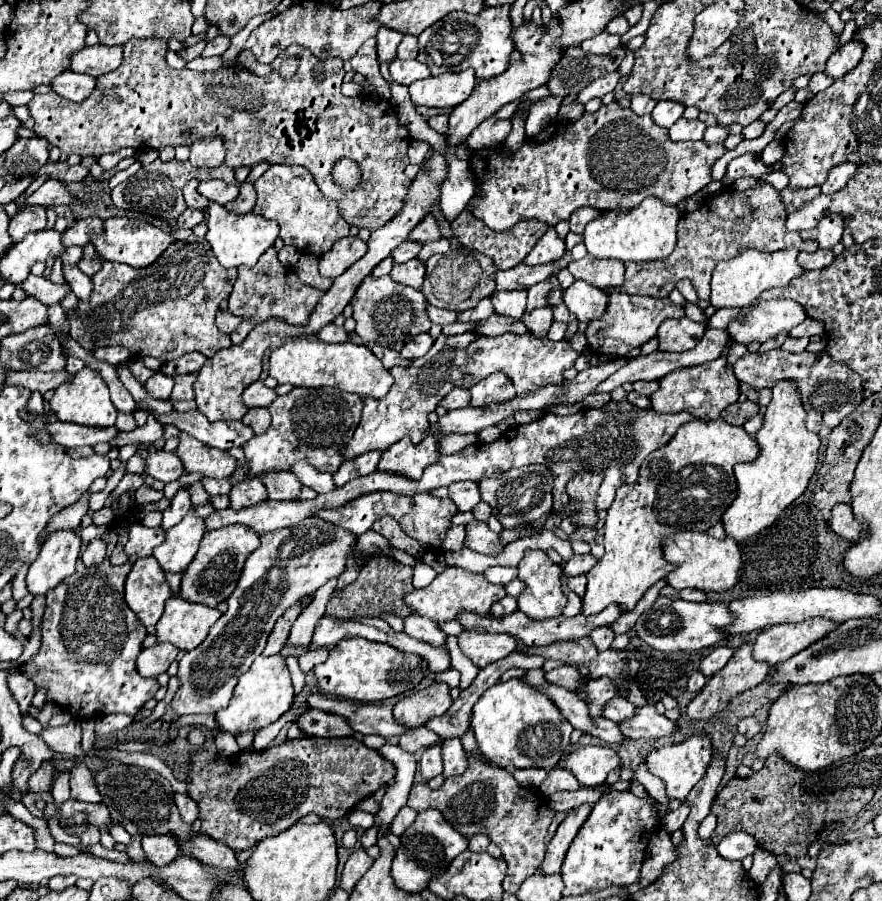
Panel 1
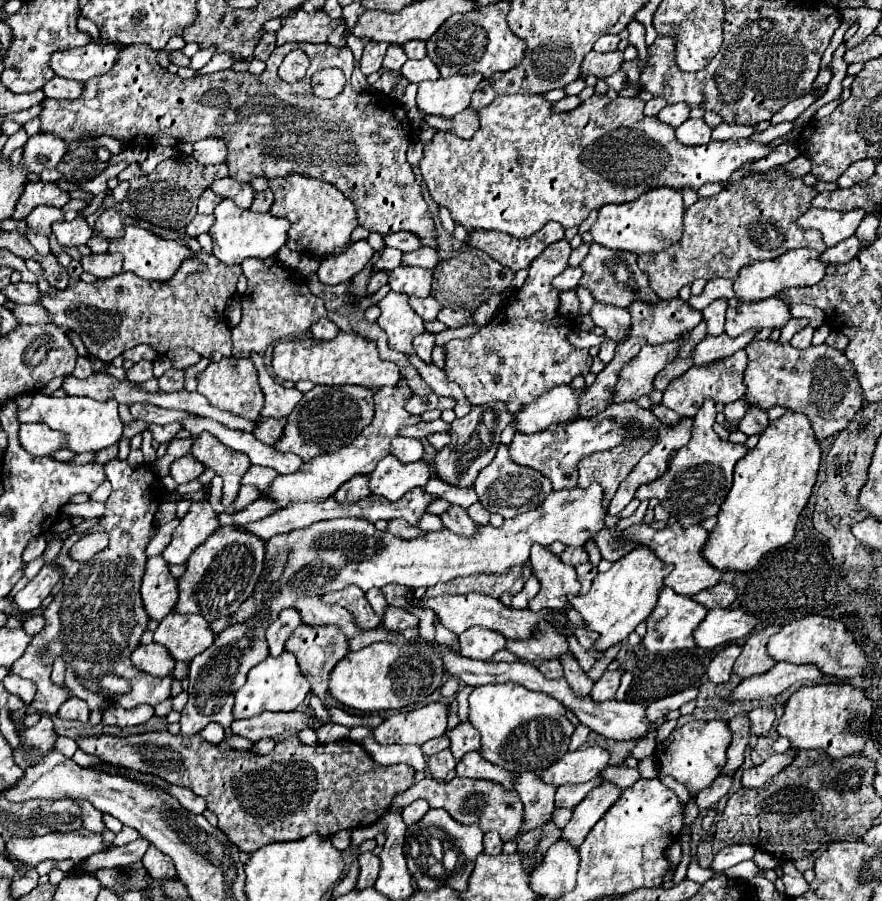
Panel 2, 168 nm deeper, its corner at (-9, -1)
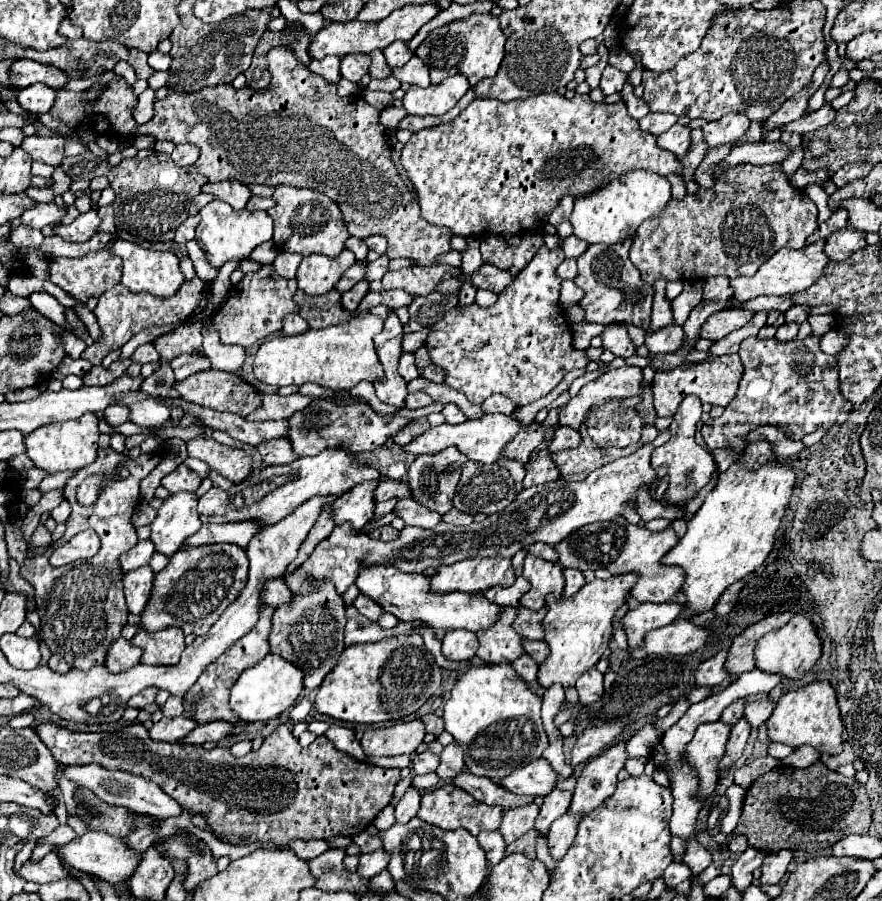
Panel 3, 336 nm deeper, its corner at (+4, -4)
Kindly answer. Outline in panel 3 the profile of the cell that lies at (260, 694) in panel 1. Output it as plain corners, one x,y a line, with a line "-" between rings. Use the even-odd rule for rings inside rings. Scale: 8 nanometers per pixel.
268,654
256,666
250,666
246,672
240,674
240,678
236,680
236,684
230,690
230,708
244,722
276,718
284,710
288,710
296,702
296,698
300,696
302,678
304,678
304,672
300,668
282,660
278,654

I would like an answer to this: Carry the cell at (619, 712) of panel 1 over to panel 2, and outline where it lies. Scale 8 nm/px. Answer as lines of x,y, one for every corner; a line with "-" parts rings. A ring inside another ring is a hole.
567,653
567,655
561,657
561,663
563,663
563,669
565,669
565,679
567,679
569,687
573,689
575,697
589,697
595,681
589,679
589,675
581,669
577,659

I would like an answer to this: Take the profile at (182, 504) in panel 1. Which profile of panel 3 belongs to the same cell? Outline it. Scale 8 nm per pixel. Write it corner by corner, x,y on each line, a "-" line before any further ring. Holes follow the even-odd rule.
140,540
134,548
130,548
126,554
122,554
120,558
120,566
122,566
122,572
130,572
130,570
136,570
140,566
146,566
150,556
154,552
154,544
150,540

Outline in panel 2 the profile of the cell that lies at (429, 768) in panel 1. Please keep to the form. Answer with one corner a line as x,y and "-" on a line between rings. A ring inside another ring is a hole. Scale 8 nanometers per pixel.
443,749
443,751
429,757
429,773
431,773
433,779
443,781
445,775
453,769
455,769
455,759
453,759
449,749

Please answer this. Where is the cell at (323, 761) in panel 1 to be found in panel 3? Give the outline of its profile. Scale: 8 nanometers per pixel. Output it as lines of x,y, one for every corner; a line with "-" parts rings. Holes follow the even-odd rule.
42,722
36,728
36,734
46,744
54,760
62,766
90,764
96,762
108,770
124,770
138,774
156,782
166,794
170,794
182,808
192,814
204,814
210,830
224,842
230,844
250,844
250,842
276,842
280,848
286,848
290,840
326,840
330,836
356,836
366,830
376,814
392,800
394,786
400,782
398,768
380,768
374,764
362,764
352,756
336,750
326,736
318,736
308,748
298,744
298,738
292,734
292,724
280,724
272,734
266,736
260,750
250,752
242,758
230,754
228,748
204,750
202,746
182,746
166,742
150,742
148,730
142,724
126,726
116,732
70,732
52,722

